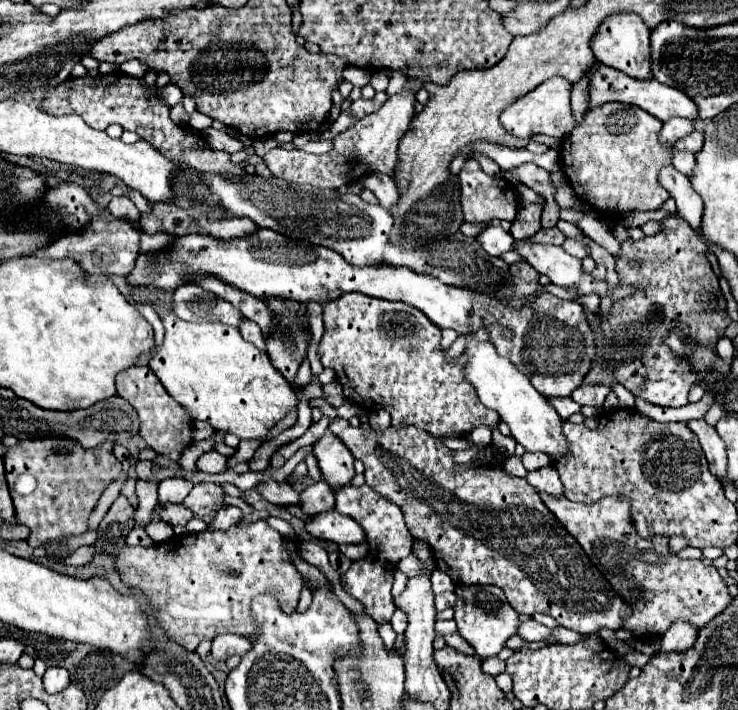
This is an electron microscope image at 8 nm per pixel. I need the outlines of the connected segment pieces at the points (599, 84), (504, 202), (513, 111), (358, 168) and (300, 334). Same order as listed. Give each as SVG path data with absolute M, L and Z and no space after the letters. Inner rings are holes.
M601 64L589 82L589 106L587 106L587 110L593 110L593 108L603 106L607 102L625 102L625 104L639 106L645 112L659 118L661 122L667 122L673 116L683 116L683 118L691 118L691 120L697 118L695 102L689 100L683 92L669 88L653 78L651 80L633 80L631 76L625 76L621 70L613 70L613 68Z
M467 158L461 172L459 172L459 184L461 184L461 208L463 208L463 220L471 224L485 224L495 218L499 220L515 220L515 214L519 210L519 198L515 194L515 188L503 180L501 176L487 176L479 162L475 158Z
M549 78L543 84L539 84L533 92L517 98L513 104L509 104L503 112L501 112L501 126L515 138L521 140L531 140L537 134L547 134L547 136L555 136L555 138L567 138L569 132L575 126L573 114L571 114L571 104L569 104L569 96L571 96L571 82L567 82L565 78Z
M403 88L399 94L389 96L389 100L377 112L359 120L353 128L337 134L333 140L335 148L329 154L309 154L303 150L273 148L263 156L263 160L273 176L293 184L309 184L315 188L339 188L363 178L369 172L383 172L387 176L393 176L395 166L399 162L397 144L415 116L415 102L417 98L411 88Z
M267 298L267 302L277 314L275 332L267 338L267 354L271 364L287 378L287 382L293 384L293 378L307 356L309 342L305 338L305 326L295 318L293 302L285 304L281 298Z

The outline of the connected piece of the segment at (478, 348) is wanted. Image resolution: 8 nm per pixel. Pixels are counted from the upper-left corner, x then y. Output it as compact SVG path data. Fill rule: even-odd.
M467 334L467 346L463 356L467 358L465 362L465 378L469 384L475 386L479 400L499 412L501 420L511 428L511 436L527 450L527 452L545 452L551 460L565 456L567 444L565 438L561 436L561 416L557 410L545 400L529 382L525 374L517 370L517 366L509 360L499 356L497 348L491 342L479 342L475 334Z

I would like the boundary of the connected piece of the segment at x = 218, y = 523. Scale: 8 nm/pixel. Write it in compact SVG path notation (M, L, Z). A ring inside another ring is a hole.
M225 506L225 508L221 508L215 514L215 518L213 518L211 524L215 526L215 530L229 530L231 526L235 526L241 520L241 516L243 516L241 508L237 508L237 506Z

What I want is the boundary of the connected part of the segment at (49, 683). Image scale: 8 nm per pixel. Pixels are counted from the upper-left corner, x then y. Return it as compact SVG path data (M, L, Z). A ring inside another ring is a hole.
M47 668L43 684L49 694L59 694L63 688L69 686L69 672L65 672L65 668Z

